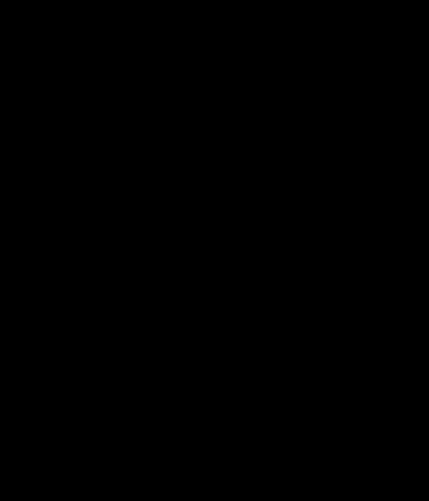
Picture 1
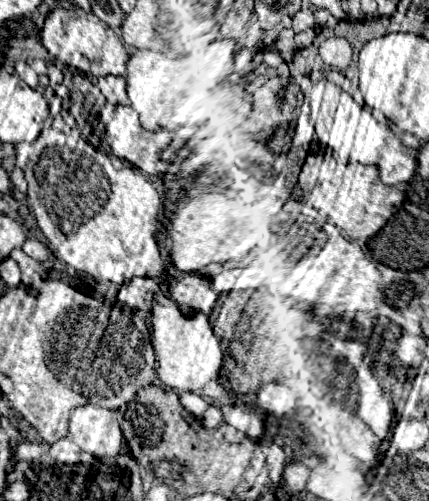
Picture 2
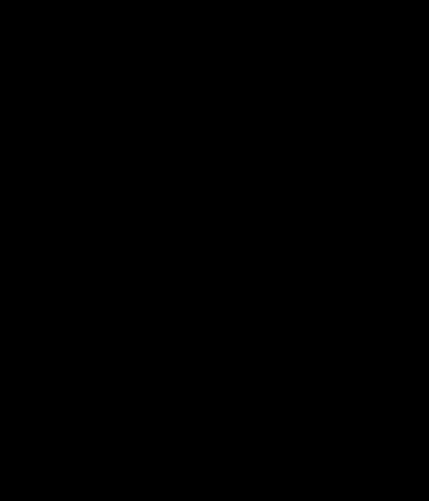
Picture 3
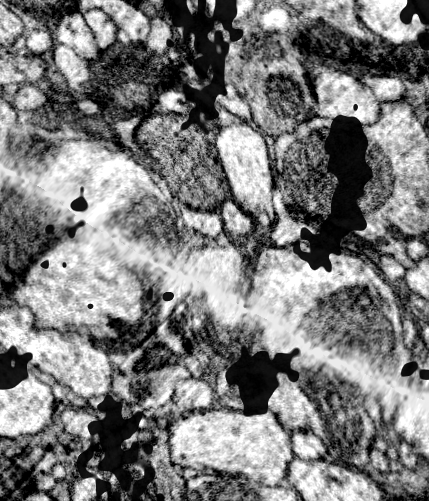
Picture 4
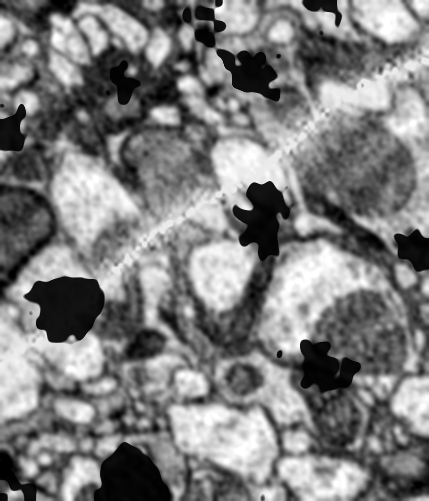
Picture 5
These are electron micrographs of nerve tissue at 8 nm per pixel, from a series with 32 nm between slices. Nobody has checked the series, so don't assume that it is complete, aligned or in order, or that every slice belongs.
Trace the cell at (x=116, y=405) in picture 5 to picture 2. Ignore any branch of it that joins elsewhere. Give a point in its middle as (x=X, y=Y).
(x=303, y=61)

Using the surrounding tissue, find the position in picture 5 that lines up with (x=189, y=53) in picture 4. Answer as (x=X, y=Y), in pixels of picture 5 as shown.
(x=192, y=64)

